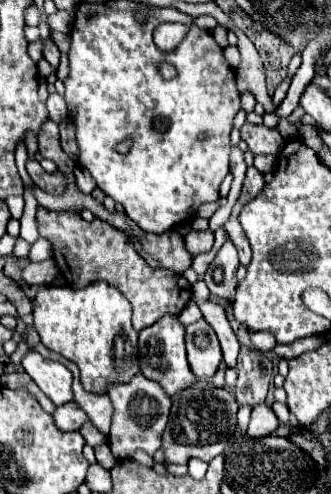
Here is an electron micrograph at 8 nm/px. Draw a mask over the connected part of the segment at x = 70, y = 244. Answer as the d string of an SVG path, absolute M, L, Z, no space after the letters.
M41 205L37 207L37 223L41 237L49 239L53 245L55 263L69 287L81 289L93 281L105 281L117 287L133 307L133 329L141 331L165 315L179 315L193 293L193 287L183 275L175 275L167 269L147 269L143 257L131 245L125 233L109 225L107 221L95 219L91 223L83 221L77 213L49 211Z

